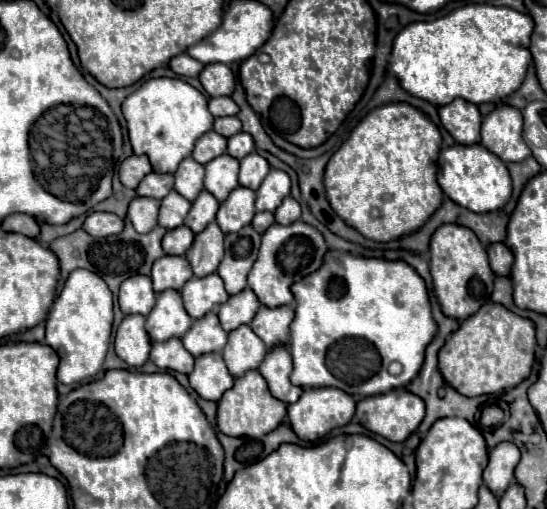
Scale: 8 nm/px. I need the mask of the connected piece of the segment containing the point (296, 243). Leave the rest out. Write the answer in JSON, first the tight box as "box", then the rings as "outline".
{"box":[248,220,328,306],"outline":[[[296,220],[294,224],[282,226],[282,224],[272,224],[264,234],[262,234],[262,246],[258,260],[254,262],[254,268],[250,270],[248,276],[248,286],[254,290],[258,296],[260,304],[264,306],[282,306],[282,304],[292,304],[294,296],[290,292],[290,286],[304,278],[306,274],[314,272],[322,264],[322,256],[326,254],[328,246],[324,242],[324,236],[310,224]]]}

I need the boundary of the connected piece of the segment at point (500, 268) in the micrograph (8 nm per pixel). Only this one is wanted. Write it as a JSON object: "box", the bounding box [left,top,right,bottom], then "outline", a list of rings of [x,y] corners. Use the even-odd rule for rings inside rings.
{"box":[488,244,512,276],"outline":[[[490,244],[488,248],[488,258],[490,258],[490,268],[496,276],[508,276],[510,266],[512,266],[512,252],[506,244]]]}

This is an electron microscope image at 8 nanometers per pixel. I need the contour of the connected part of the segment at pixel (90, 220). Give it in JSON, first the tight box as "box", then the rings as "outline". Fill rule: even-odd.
{"box":[84,212,122,238],"outline":[[[90,212],[84,220],[84,230],[94,236],[94,238],[102,238],[102,236],[112,236],[118,234],[122,230],[122,220],[116,214],[110,212]]]}

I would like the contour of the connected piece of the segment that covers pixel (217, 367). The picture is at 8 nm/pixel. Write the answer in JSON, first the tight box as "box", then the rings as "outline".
{"box":[190,352,234,402],"outline":[[[210,352],[196,358],[196,366],[190,374],[190,386],[198,392],[200,398],[218,402],[222,394],[232,388],[232,382],[234,378],[230,376],[220,352]]]}

